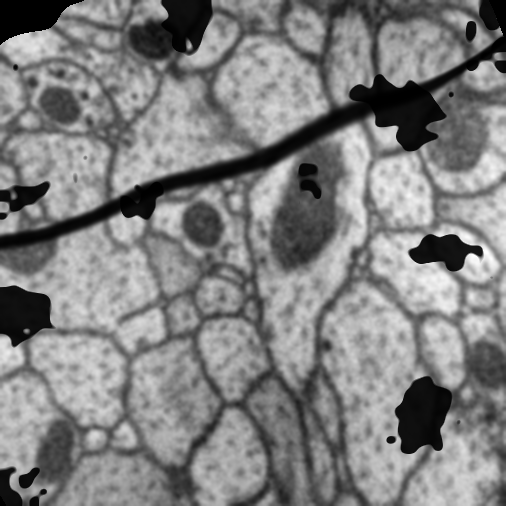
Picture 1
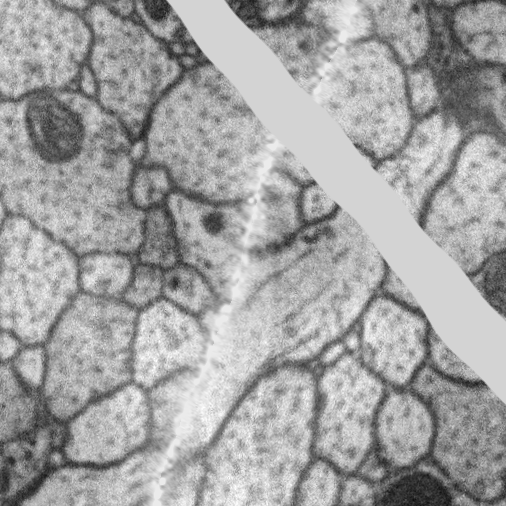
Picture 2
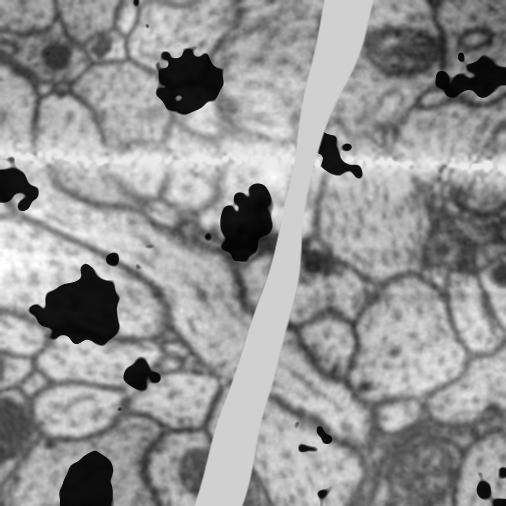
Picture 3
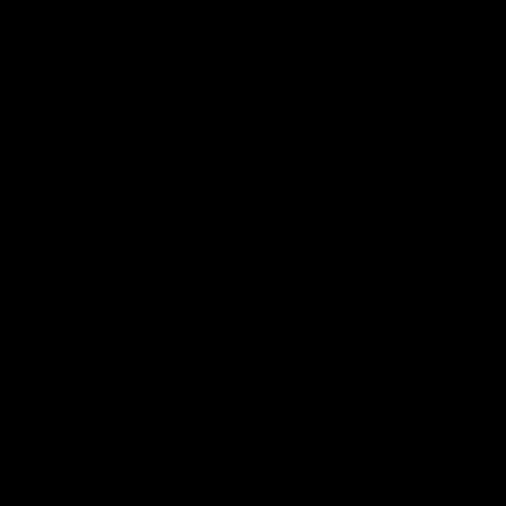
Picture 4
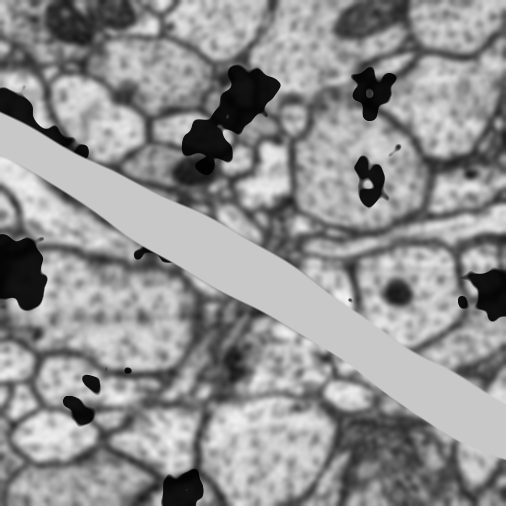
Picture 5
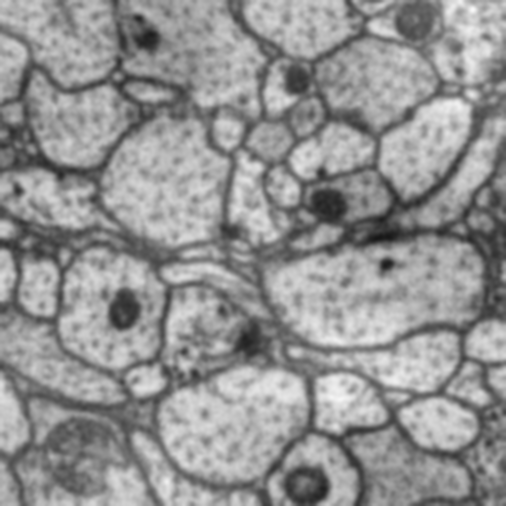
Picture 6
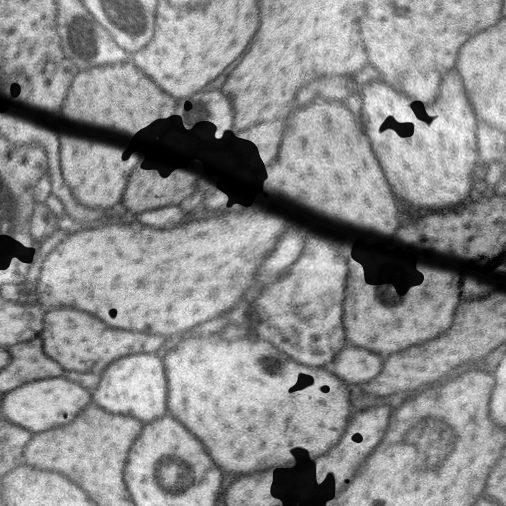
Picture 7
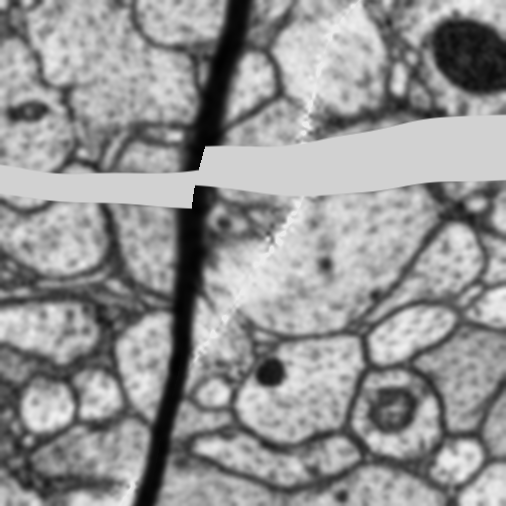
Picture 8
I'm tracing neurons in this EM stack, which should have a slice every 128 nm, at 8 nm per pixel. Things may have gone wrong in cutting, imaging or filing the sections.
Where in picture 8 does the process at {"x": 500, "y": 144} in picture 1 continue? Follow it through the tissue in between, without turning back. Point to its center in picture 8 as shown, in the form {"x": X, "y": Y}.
{"x": 386, "y": 426}

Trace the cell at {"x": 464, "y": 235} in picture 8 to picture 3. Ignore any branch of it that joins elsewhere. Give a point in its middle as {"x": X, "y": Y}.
{"x": 109, "y": 363}

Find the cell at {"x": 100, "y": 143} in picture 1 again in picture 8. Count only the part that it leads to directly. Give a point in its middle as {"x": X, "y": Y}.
{"x": 65, "y": 239}

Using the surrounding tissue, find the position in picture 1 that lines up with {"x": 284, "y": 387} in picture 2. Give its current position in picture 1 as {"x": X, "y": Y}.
{"x": 346, "y": 297}

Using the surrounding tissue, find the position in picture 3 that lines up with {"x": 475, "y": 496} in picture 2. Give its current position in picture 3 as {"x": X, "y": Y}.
{"x": 11, "y": 482}

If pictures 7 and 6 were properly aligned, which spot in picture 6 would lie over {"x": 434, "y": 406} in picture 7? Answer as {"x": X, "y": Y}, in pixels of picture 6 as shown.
{"x": 77, "y": 417}

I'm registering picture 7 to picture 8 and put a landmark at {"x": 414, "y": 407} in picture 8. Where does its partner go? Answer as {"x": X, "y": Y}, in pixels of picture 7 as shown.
{"x": 147, "y": 469}

